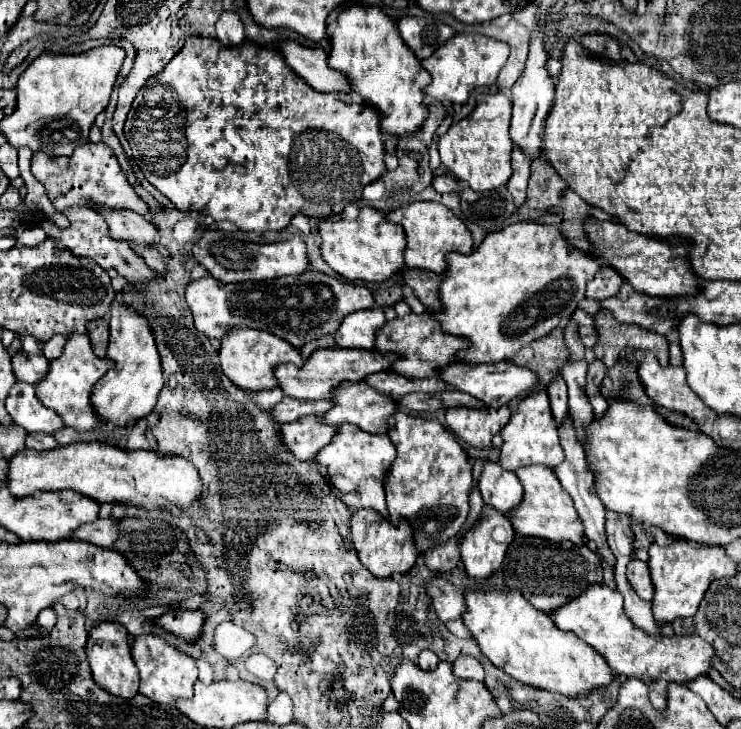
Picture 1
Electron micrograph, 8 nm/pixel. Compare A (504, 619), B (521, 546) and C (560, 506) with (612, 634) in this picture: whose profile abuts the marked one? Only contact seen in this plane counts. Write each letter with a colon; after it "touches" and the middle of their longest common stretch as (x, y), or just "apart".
A: touches (583, 642)
B: touches (576, 598)
C: apart

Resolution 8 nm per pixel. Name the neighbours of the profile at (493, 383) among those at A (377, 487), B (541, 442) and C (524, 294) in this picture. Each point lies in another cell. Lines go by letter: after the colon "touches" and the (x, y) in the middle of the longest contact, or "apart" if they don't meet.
A: apart
B: touches (521, 397)
C: touches (481, 363)

